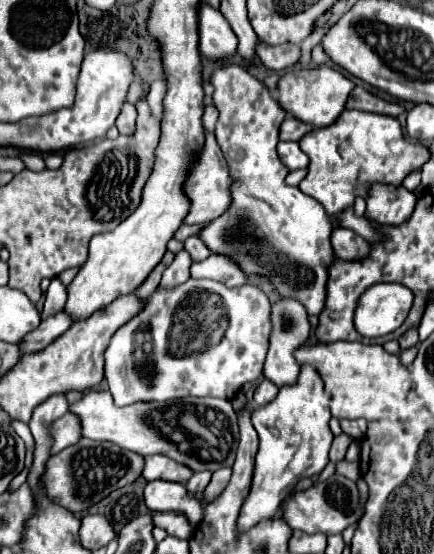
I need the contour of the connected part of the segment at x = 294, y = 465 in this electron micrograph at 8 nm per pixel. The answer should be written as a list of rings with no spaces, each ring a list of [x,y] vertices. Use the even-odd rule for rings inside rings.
[[[303,364],[299,378],[291,386],[279,388],[277,398],[263,408],[251,410],[251,422],[259,434],[259,452],[255,462],[253,486],[239,514],[239,528],[249,530],[257,522],[273,518],[279,504],[297,486],[301,478],[319,474],[329,462],[333,434],[329,430],[329,396],[323,380],[313,366]],[[271,430],[277,430],[275,436]]]

